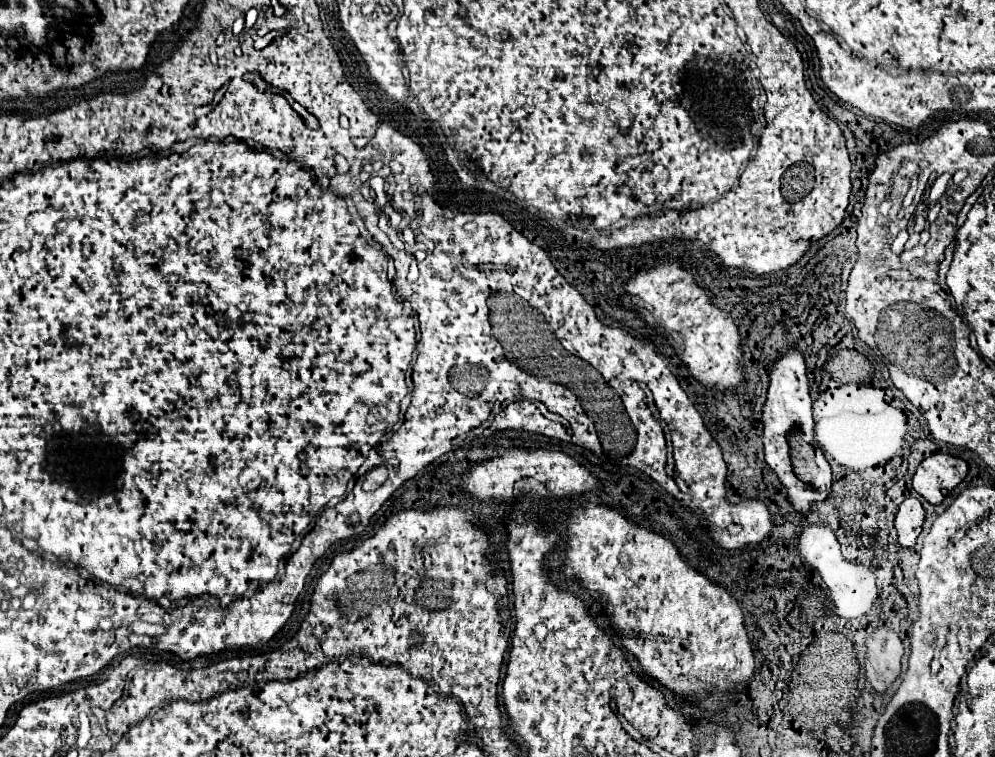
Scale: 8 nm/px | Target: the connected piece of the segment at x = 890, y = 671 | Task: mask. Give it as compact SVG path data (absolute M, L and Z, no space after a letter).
M877 627L871 633L871 651L865 653L865 677L877 693L885 693L901 675L903 641L895 631Z

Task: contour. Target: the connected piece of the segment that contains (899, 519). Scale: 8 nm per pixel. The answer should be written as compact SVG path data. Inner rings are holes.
M905 499L899 505L899 511L895 515L895 529L897 529L897 543L901 547L915 547L915 541L921 533L925 509L919 503L919 499Z

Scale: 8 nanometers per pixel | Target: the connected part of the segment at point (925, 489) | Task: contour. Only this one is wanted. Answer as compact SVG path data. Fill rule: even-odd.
M953 455L927 457L913 475L913 489L931 505L939 505L967 475L967 463Z

